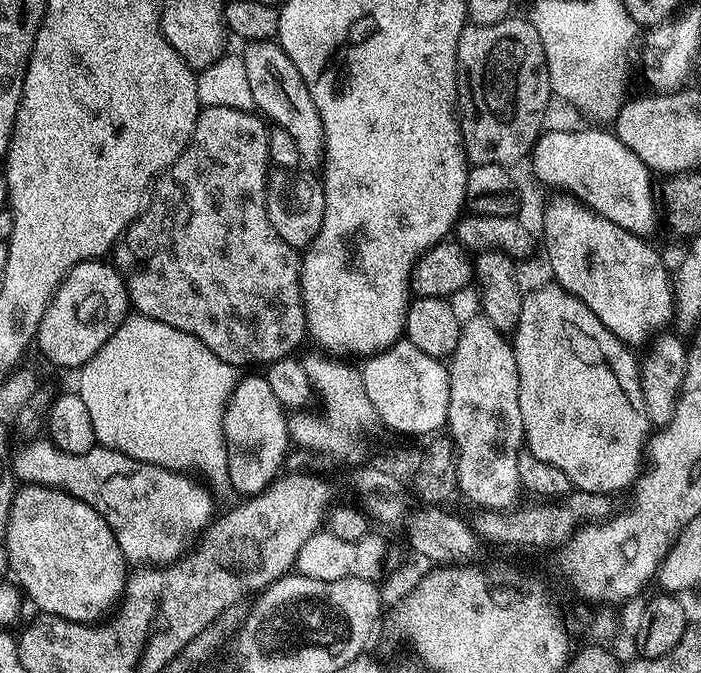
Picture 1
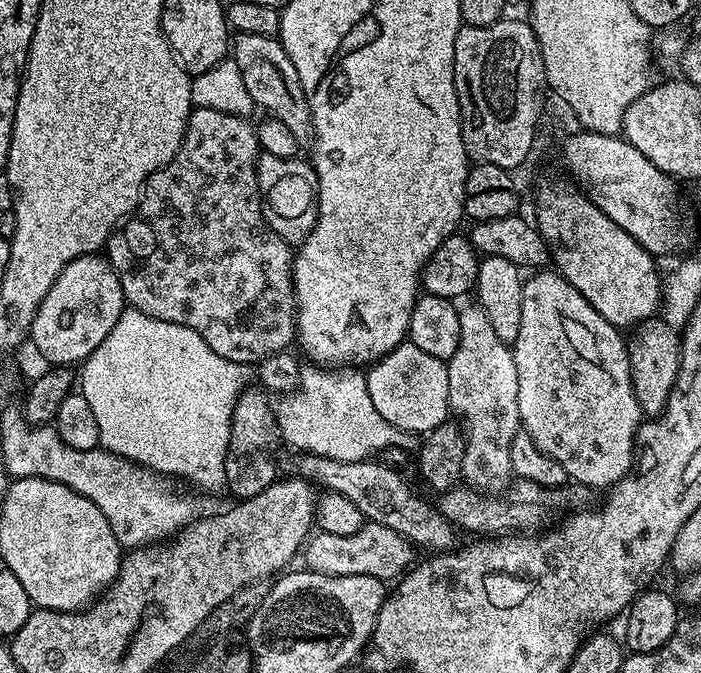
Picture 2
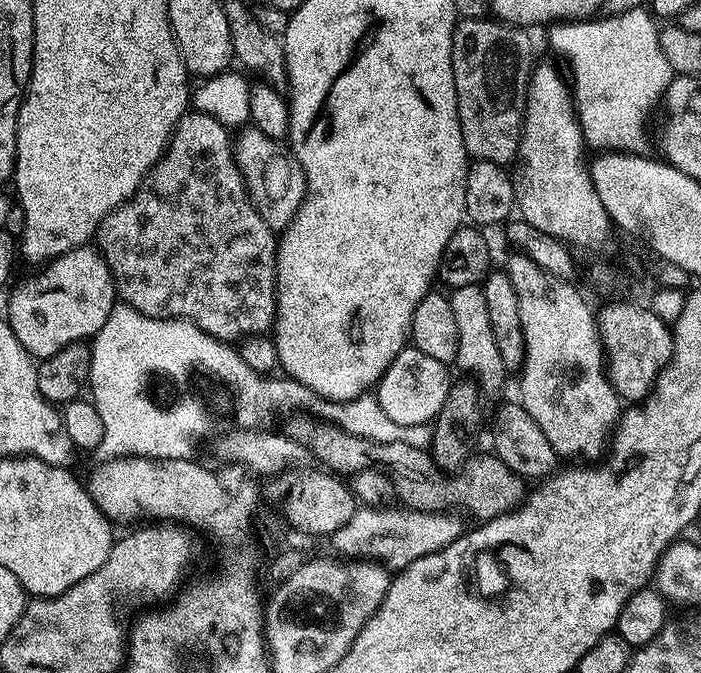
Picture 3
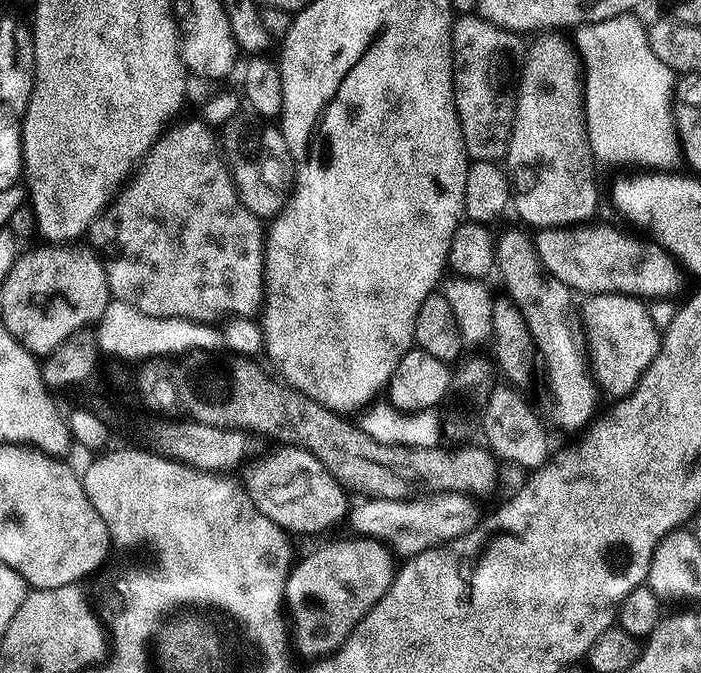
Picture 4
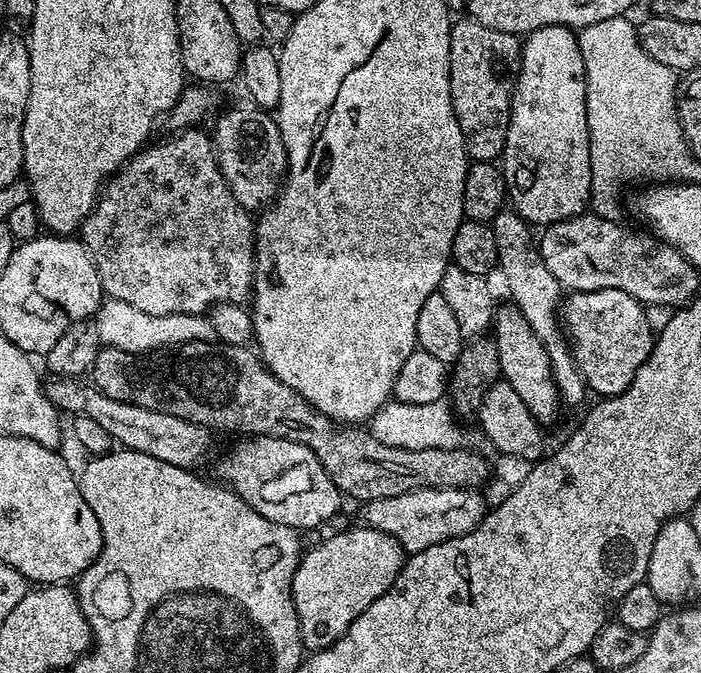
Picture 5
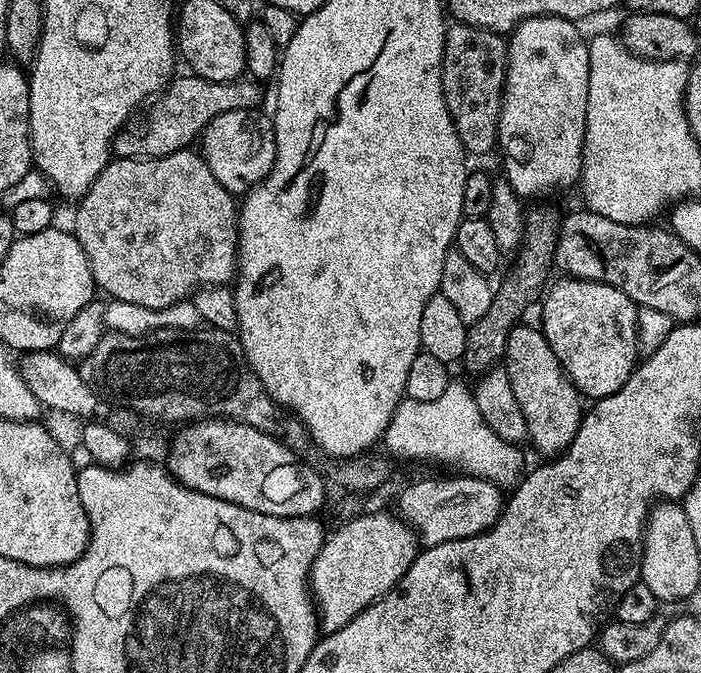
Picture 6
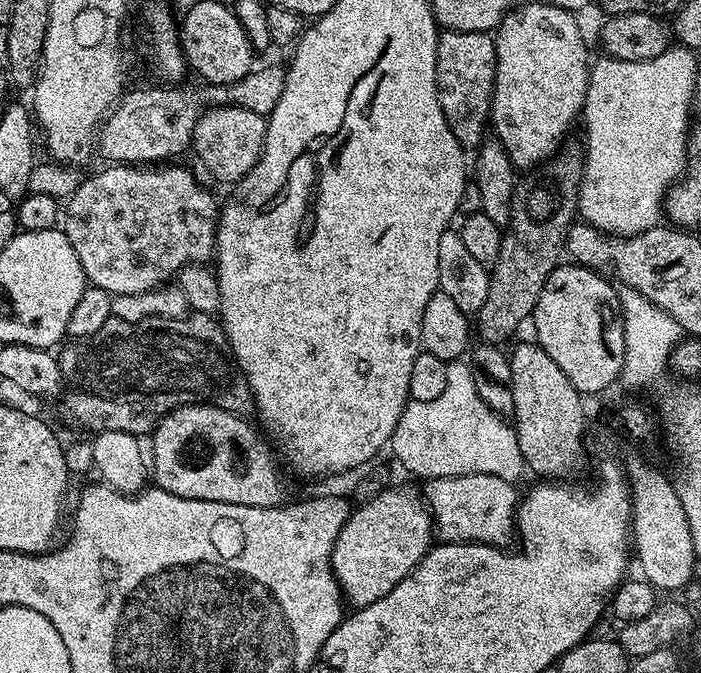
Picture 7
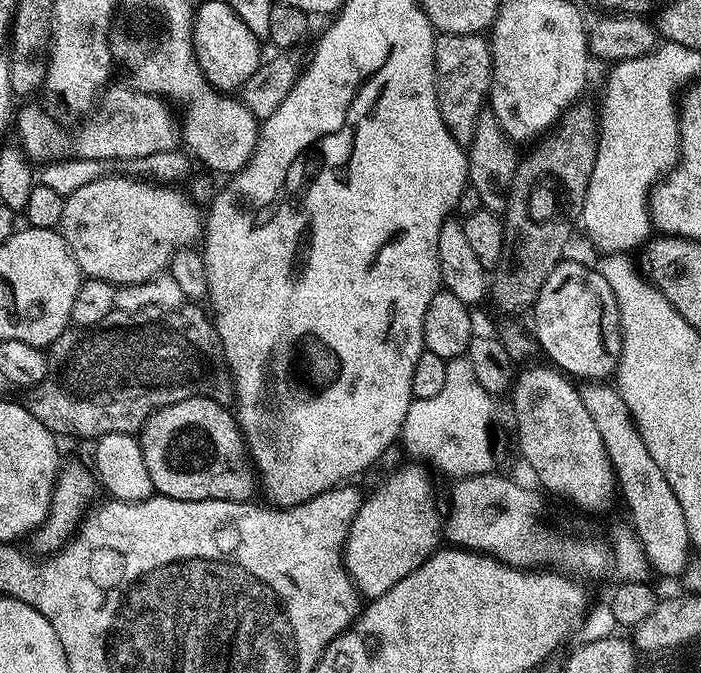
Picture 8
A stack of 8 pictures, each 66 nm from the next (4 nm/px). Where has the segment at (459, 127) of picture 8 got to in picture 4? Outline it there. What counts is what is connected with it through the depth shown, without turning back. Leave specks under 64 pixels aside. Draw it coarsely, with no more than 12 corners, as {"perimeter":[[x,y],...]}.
{"perimeter":[[452,21],[452,89],[472,160],[507,157],[525,37]]}

